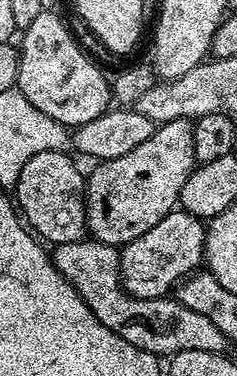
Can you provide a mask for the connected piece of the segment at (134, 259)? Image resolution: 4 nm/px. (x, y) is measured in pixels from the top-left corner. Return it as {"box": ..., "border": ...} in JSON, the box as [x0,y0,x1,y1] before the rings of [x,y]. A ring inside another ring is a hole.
{"box":[121,210,206,300],"border":[[[174,210],[167,214],[167,218],[163,218],[163,222],[151,226],[147,234],[135,238],[135,242],[124,245],[121,248],[121,275],[126,290],[135,298],[144,300],[168,297],[186,276],[192,276],[202,267],[205,258],[205,230],[206,225],[198,216],[192,216],[184,210]]]}

